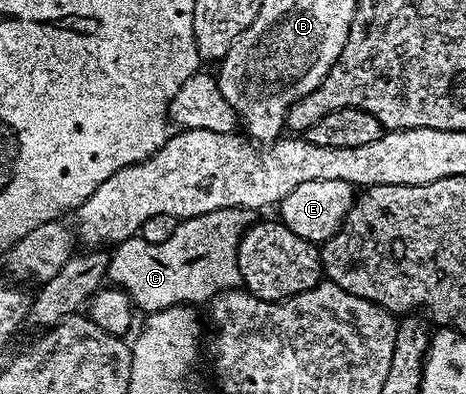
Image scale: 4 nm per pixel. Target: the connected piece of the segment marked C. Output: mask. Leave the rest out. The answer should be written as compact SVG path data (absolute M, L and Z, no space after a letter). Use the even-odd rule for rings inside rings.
M218 208L216 211L205 212L204 215L183 218L168 240L152 244L141 235L129 237L113 246L109 265L106 268L111 286L121 287L130 296L133 308L149 315L162 309L171 309L174 305L203 301L209 303L218 296L220 291L234 291L242 285L239 269L239 241L252 223L249 210L236 208Z

